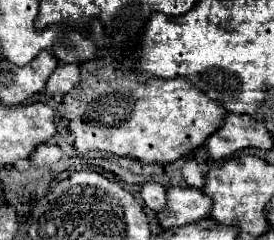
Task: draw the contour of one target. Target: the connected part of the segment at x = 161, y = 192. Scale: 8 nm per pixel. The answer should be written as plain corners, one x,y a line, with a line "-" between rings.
144,183
140,195
144,199
144,205
152,211
160,211
166,205
166,189
158,183

